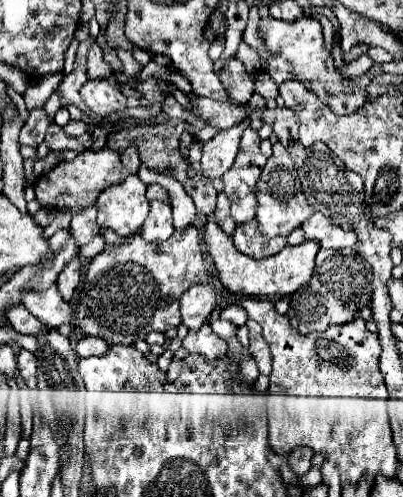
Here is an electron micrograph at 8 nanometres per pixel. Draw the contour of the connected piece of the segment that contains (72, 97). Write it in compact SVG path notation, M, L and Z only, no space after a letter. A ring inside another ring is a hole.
M89 36L87 40L83 40L83 42L79 44L77 58L75 58L75 68L73 68L73 72L65 74L63 82L59 84L59 90L61 90L61 94L63 94L63 106L75 104L75 106L79 106L85 114L89 114L89 108L85 108L85 102L83 102L79 90L81 90L81 86L87 82L87 74L85 74L85 70L87 70L87 52L89 52L89 48L93 46L93 42L95 42L95 38Z

